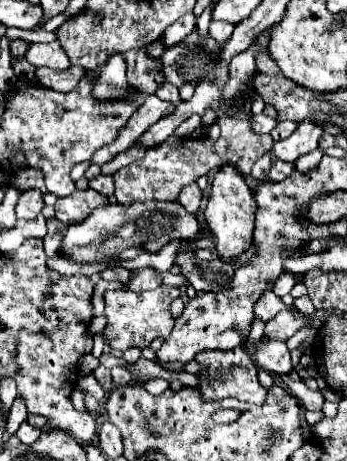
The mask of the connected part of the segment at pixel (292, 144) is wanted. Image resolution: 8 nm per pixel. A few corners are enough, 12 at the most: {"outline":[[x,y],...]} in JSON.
{"outline":[[301,121],[271,155],[293,163],[319,145],[323,129]]}

